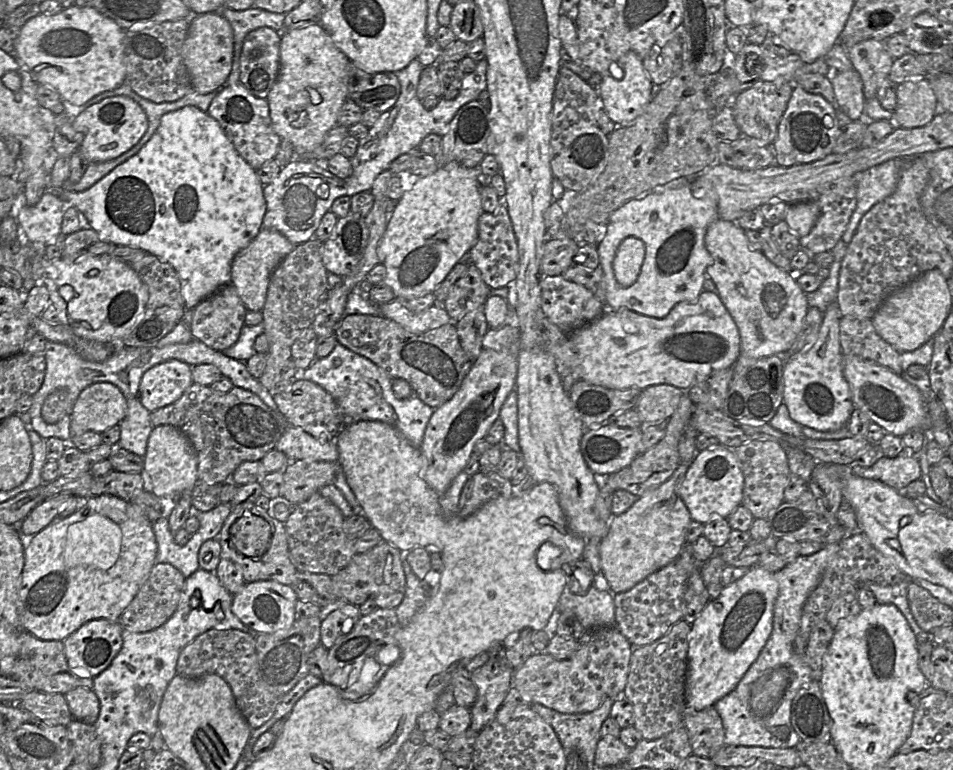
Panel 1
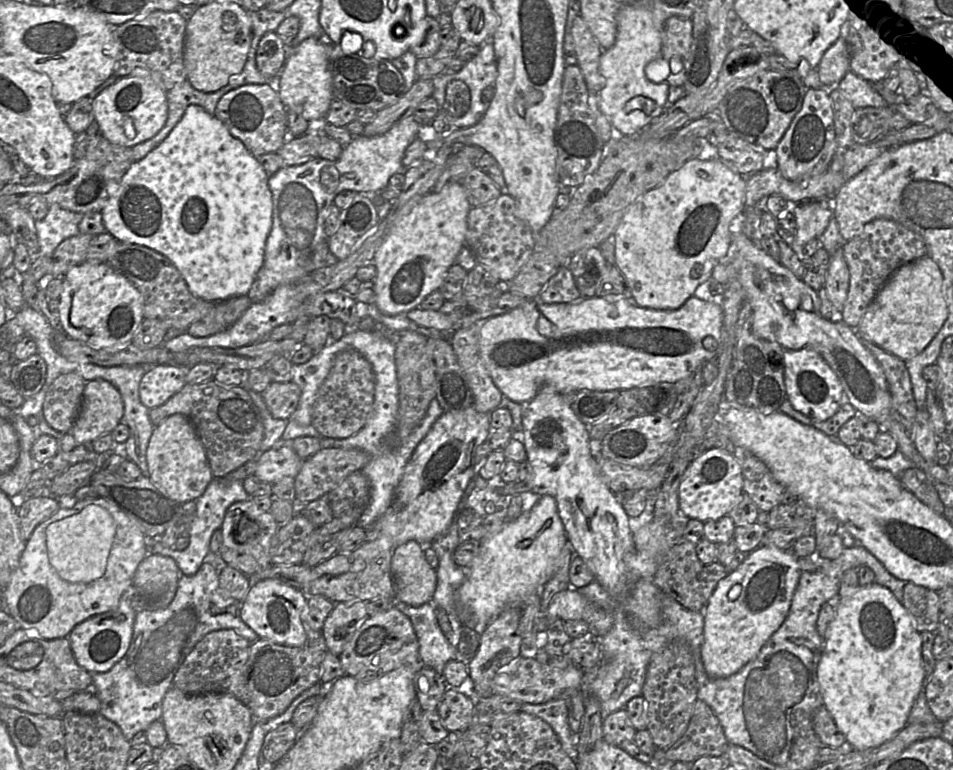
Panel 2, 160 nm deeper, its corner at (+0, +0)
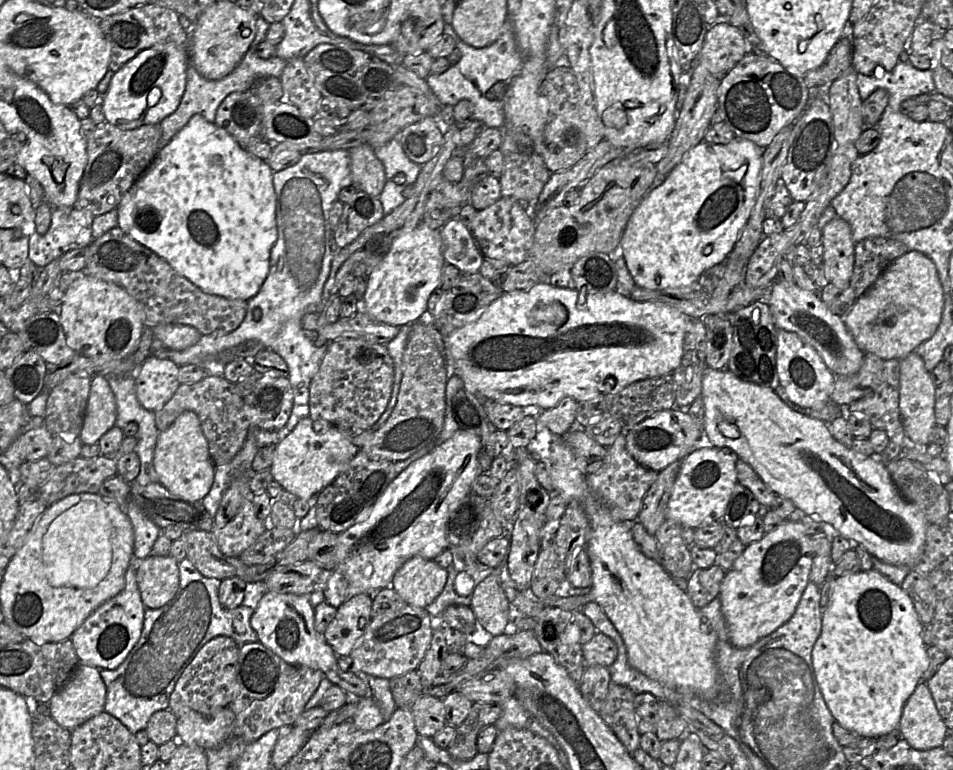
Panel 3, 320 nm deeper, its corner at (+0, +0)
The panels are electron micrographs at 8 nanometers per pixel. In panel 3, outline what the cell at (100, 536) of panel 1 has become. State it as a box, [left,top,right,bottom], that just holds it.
[42,502,112,588]

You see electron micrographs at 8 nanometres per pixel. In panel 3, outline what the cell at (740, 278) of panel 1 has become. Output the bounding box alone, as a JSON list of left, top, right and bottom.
[766,282,866,375]

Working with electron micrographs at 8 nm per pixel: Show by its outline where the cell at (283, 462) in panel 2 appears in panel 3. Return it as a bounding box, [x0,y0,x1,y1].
[269,416,359,501]

